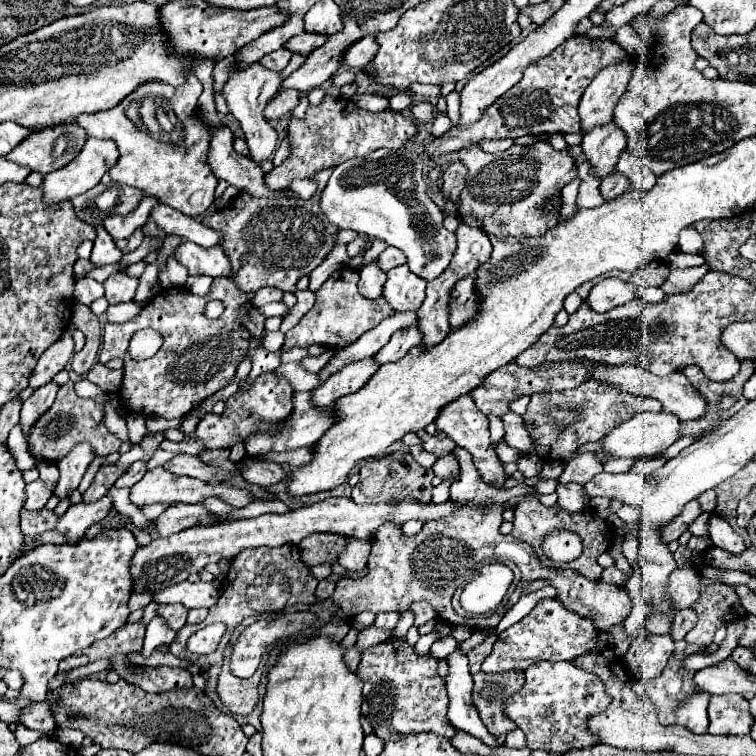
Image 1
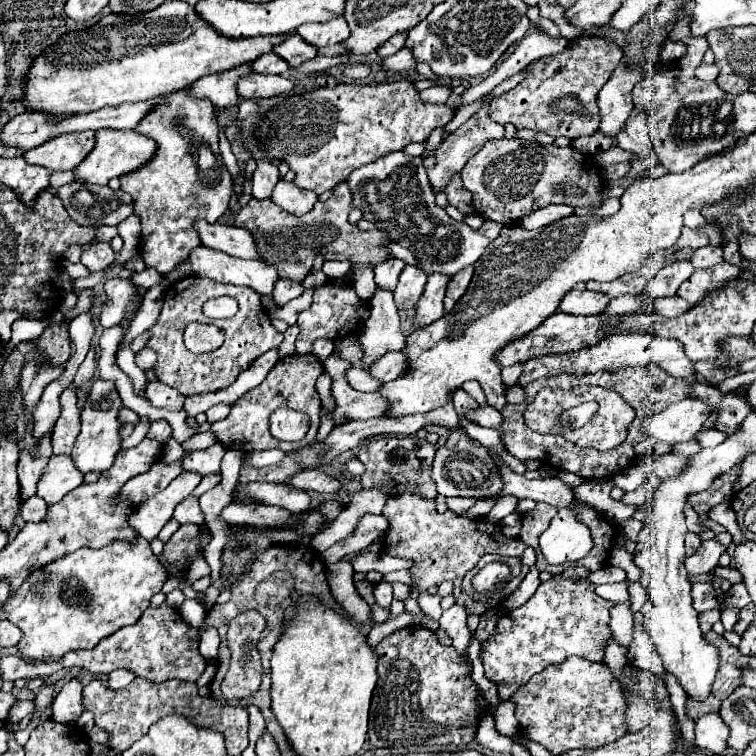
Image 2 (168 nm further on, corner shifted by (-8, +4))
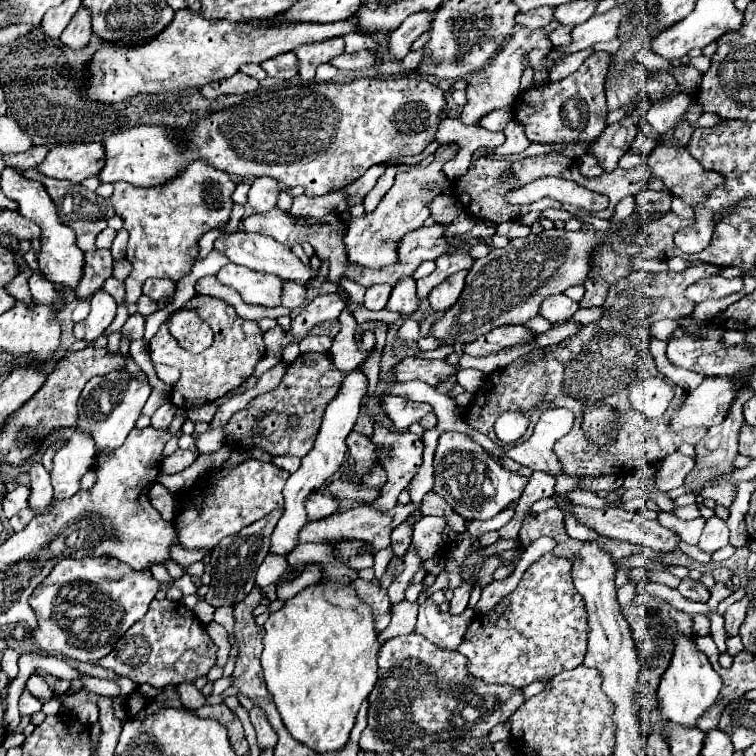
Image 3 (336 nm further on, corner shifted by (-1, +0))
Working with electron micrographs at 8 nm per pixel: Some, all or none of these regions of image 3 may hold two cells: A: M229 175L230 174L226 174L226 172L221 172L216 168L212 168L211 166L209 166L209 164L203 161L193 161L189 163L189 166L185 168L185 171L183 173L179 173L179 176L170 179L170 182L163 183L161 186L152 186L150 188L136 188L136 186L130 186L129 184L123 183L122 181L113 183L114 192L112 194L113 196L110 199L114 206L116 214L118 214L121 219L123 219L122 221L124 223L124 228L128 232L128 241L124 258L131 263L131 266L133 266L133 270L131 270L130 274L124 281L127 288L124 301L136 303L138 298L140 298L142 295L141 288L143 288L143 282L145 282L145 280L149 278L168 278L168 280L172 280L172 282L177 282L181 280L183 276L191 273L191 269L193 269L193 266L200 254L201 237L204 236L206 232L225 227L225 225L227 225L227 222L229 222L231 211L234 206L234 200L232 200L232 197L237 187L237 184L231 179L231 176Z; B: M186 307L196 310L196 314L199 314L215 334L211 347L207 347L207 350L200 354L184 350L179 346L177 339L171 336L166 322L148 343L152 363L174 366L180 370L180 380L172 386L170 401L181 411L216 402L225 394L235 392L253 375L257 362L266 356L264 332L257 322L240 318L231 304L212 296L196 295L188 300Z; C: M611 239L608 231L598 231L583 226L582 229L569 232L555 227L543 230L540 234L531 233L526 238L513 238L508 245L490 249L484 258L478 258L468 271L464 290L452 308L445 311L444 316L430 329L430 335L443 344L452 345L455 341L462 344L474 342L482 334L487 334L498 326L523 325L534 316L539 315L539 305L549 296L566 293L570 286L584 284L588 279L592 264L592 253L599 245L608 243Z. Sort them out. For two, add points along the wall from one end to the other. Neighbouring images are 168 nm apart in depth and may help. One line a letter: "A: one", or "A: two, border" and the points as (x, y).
A: one
B: one
C: one

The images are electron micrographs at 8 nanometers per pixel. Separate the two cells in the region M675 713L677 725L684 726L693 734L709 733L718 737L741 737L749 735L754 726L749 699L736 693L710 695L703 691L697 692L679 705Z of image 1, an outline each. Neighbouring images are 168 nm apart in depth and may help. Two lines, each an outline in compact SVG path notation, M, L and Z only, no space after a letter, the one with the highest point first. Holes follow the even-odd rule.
M703 691L693 694L693 697L688 697L675 712L677 725L684 726L693 734L709 733L707 708L710 698L711 695Z
M736 693L711 695L707 708L709 734L718 737L749 735L754 726L749 699Z

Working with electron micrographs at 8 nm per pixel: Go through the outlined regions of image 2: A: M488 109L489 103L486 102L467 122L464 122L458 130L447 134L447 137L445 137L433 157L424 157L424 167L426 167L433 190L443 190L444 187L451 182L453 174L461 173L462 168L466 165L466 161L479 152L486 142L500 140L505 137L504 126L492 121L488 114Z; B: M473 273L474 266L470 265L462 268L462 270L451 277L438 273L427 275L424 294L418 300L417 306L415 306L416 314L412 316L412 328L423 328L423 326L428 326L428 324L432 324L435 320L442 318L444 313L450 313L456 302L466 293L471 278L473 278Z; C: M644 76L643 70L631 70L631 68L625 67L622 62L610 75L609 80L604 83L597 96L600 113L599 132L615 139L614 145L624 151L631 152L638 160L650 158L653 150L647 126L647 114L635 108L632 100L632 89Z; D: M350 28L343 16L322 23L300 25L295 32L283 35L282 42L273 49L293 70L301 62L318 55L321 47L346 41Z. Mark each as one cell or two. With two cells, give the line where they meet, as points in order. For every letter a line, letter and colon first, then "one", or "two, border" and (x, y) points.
A: one
B: two, border (450, 277), (442, 299), (445, 312)
C: two, border (635, 109), (629, 114), (615, 138)
D: two, border (295, 32), (307, 41), (318, 49)

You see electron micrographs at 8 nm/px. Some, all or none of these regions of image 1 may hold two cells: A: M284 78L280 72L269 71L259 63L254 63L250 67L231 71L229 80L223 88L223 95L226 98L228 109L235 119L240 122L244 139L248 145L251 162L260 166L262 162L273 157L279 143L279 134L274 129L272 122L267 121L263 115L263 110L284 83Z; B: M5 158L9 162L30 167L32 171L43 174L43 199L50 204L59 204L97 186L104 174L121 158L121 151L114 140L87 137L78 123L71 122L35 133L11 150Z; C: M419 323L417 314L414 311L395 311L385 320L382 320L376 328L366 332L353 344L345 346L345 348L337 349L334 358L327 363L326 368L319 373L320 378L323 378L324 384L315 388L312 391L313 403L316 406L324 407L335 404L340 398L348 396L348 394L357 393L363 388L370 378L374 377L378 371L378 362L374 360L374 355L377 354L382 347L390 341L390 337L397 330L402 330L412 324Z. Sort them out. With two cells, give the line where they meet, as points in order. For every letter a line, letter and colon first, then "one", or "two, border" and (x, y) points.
A: one
B: two, border (87, 137), (79, 152), (66, 165), (44, 175)
C: two, border (373, 357), (365, 357), (347, 363), (335, 370), (324, 381)

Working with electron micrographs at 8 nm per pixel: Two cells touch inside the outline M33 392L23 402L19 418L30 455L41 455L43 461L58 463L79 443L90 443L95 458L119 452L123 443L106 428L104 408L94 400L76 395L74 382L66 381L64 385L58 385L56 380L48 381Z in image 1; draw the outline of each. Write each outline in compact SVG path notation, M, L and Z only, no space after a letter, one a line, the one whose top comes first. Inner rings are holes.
M56 380L48 381L48 384L34 389L34 393L25 400L20 411L19 425L27 439L39 418L44 415L54 404L59 385Z
M66 381L64 385L59 385L52 407L39 418L39 422L31 431L27 438L27 449L30 455L41 455L43 461L50 463L58 463L79 443L90 443L94 448L95 458L118 453L123 443L112 432L109 432L104 419L105 412L102 405L76 395L75 383Z

